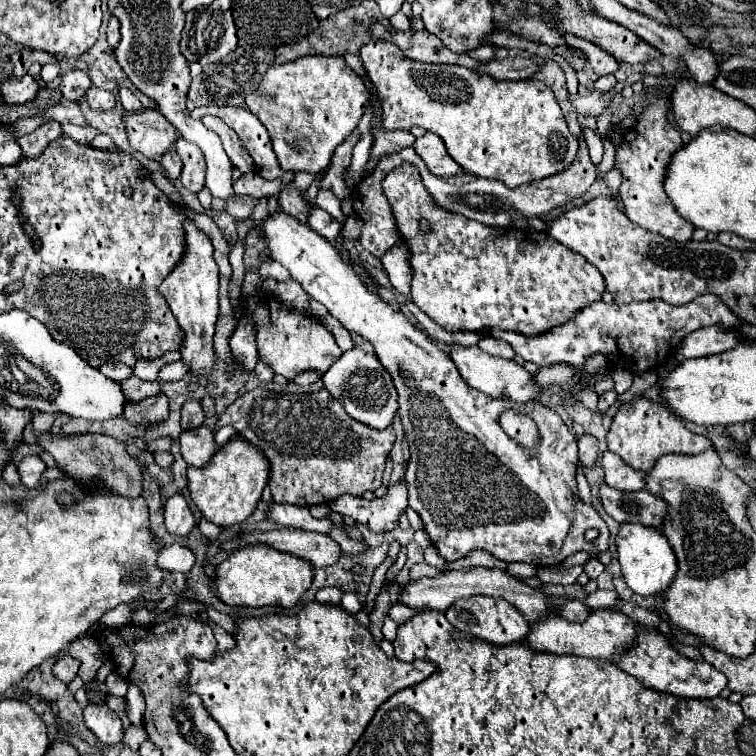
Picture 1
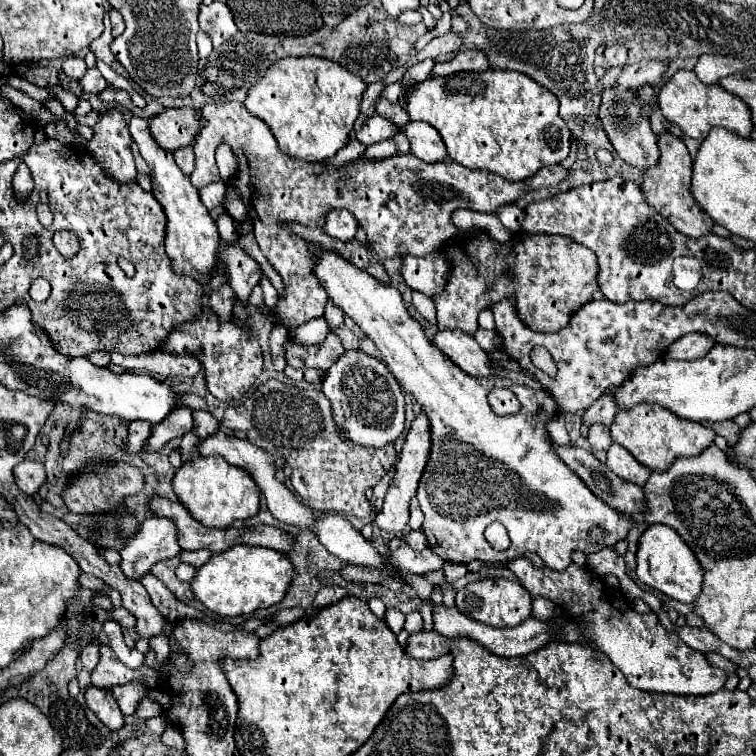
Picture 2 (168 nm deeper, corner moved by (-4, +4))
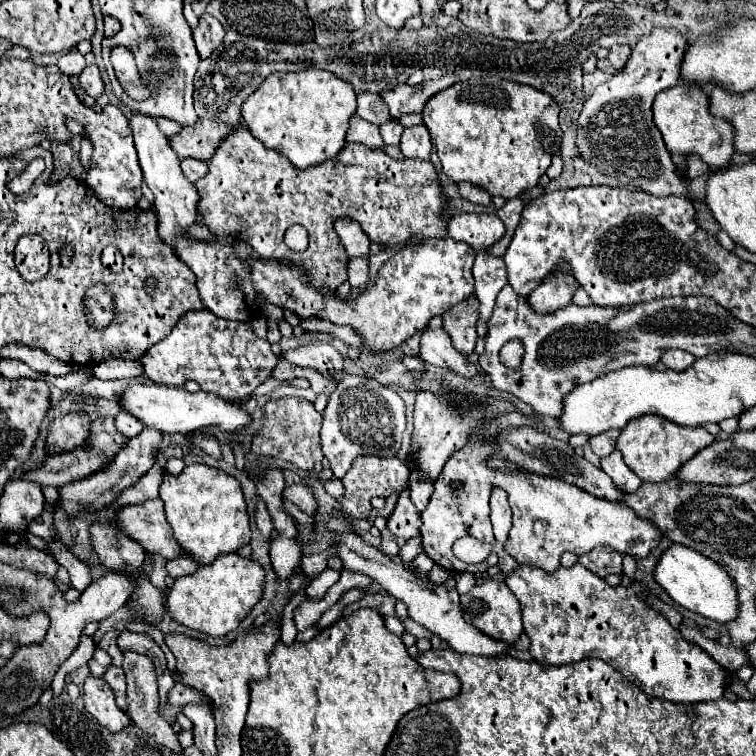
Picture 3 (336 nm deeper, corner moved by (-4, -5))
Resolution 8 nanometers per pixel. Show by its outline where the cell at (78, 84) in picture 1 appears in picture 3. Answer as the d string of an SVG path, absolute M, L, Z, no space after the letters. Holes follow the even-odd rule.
M72 51L66 57L58 59L58 67L60 67L60 71L64 75L80 75L82 69L86 67L86 61L84 61L84 57L78 51Z

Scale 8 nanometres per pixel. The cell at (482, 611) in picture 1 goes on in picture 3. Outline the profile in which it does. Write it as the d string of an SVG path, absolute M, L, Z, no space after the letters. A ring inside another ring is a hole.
M490 579L486 583L474 585L470 589L470 593L460 595L460 609L462 609L462 617L470 625L476 625L476 629L480 629L482 633L486 633L492 639L516 643L522 633L522 613L520 613L518 599L514 597L514 593L510 593L510 589L506 587L504 581Z

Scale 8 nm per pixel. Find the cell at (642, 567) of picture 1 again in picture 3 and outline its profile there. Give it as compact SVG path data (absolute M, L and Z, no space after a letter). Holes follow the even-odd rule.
M678 543L670 545L658 559L654 567L654 581L684 609L694 611L702 617L726 623L736 617L738 601L736 601L736 589L728 577L728 573L714 561L708 561L708 557L698 555L698 551L690 547L682 547Z

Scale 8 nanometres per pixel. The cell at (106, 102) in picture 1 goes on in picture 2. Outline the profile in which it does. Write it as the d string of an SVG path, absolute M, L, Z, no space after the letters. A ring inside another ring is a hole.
M88 68L88 70L86 70L86 76L82 76L80 84L82 84L84 90L88 90L88 92L92 92L92 94L100 94L100 92L108 86L98 68Z

